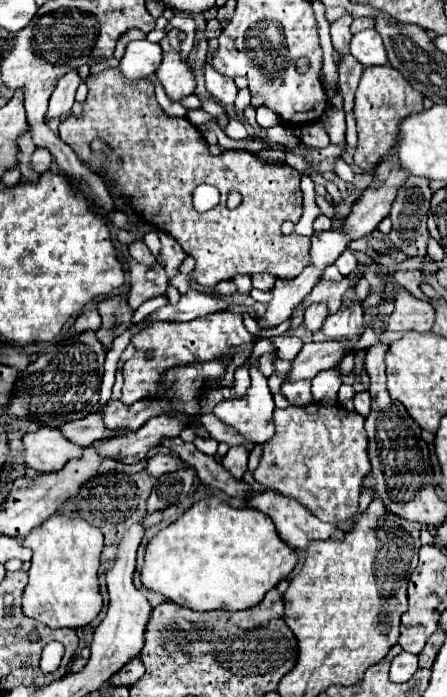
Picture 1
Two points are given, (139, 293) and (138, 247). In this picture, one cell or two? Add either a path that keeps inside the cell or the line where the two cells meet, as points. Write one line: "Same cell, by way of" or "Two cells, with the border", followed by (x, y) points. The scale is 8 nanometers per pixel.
Two cells, with the border (128, 256), (132, 257), (134, 260), (136, 260), (136, 262), (139, 262), (144, 266), (156, 267)

